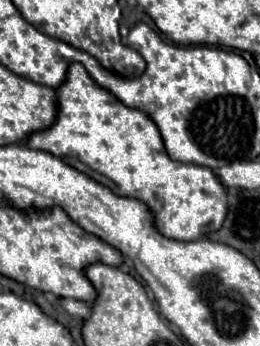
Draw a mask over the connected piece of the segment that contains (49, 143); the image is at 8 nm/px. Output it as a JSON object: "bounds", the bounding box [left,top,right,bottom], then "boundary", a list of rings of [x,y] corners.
{"bounds":[26,63,228,241],"boundary":[[[70,63],[64,83],[56,87],[56,103],[58,103],[56,105],[58,113],[56,113],[54,123],[50,125],[50,129],[30,133],[26,139],[28,147],[50,151],[52,155],[60,157],[70,167],[78,169],[80,173],[108,187],[112,193],[122,195],[122,197],[134,197],[146,203],[154,215],[154,221],[158,223],[158,231],[164,237],[178,239],[178,241],[194,241],[194,239],[200,239],[204,233],[214,231],[222,225],[226,217],[228,201],[226,201],[226,189],[216,179],[214,171],[200,165],[172,161],[162,147],[162,139],[154,121],[138,109],[124,107],[114,95],[100,89],[88,77],[86,69],[80,63]]]}

